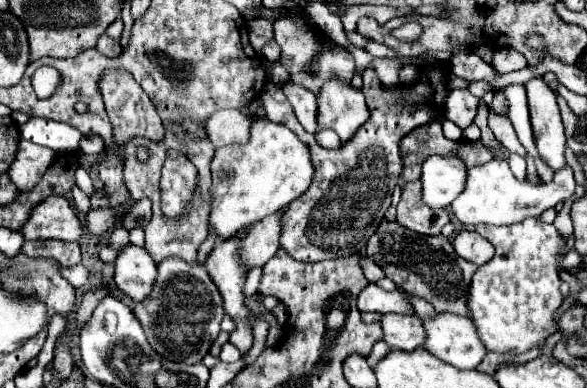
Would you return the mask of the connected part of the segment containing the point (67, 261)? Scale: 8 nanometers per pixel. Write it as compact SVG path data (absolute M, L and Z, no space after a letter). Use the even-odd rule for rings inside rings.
M25 241L21 251L29 257L45 257L55 259L63 267L73 267L81 263L81 249L77 241Z

